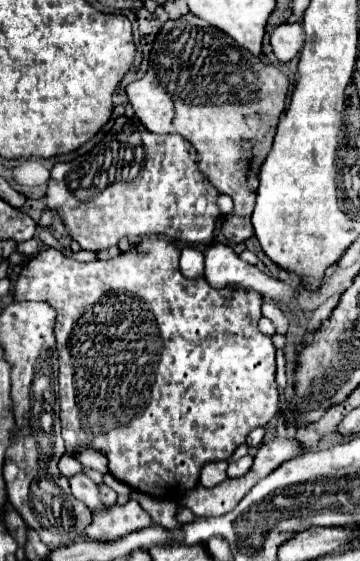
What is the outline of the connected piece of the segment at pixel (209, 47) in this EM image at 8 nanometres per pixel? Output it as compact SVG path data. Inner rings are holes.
M182 16L164 24L150 56L148 74L130 84L126 90L128 100L146 130L154 134L180 134L190 140L200 154L200 170L222 194L228 194L234 200L234 210L222 218L220 226L222 234L234 244L240 244L254 234L250 224L254 190L248 188L248 176L252 170L252 160L264 160L270 152L278 118L286 108L288 86L290 82L286 74L252 56L222 30L192 30L188 34L188 16Z

